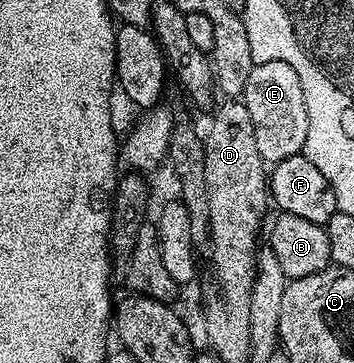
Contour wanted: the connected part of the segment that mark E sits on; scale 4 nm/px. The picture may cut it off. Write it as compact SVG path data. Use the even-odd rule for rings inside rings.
M263 62L254 64L251 78L247 78L247 86L243 103L251 114L251 122L255 126L255 146L259 146L259 154L272 166L283 162L283 158L291 158L304 153L307 142L307 102L303 98L303 85L299 83L299 74L287 66L287 62Z

